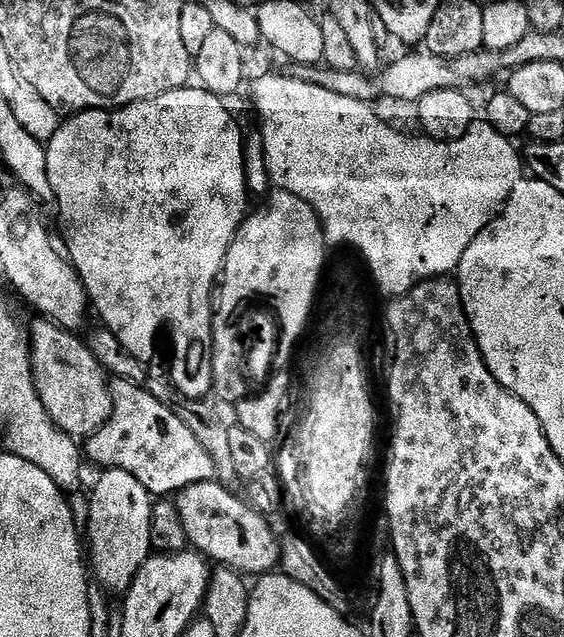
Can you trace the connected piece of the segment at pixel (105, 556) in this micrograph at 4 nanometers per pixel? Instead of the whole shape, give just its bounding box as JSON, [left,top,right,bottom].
[85,469,152,594]

